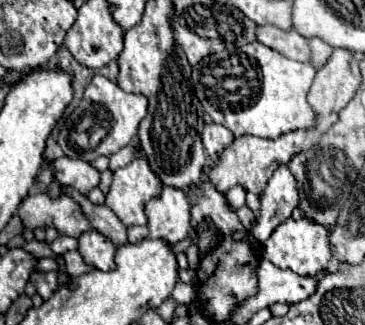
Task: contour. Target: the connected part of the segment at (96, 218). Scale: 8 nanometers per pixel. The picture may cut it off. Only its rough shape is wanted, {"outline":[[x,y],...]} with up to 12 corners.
{"outline":[[66,190],[94,230],[114,246],[128,242],[126,226],[108,206],[94,206],[76,190]]}

